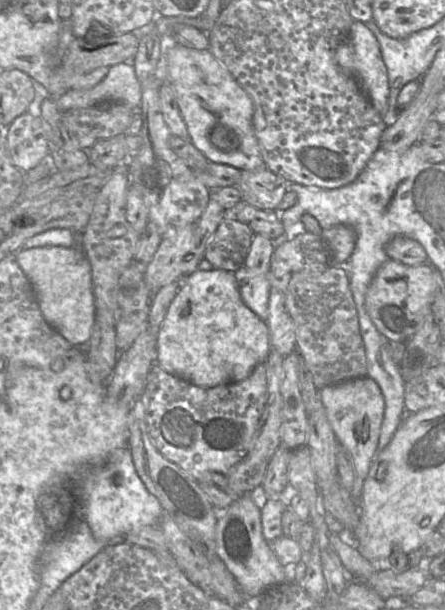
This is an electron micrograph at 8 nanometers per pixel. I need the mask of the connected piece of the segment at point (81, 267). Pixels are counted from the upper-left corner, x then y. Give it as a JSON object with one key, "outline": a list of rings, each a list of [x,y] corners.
{"outline":[[[43,246],[19,249],[17,262],[29,279],[46,322],[73,346],[83,348],[90,340],[96,306],[91,266],[80,246]]]}

